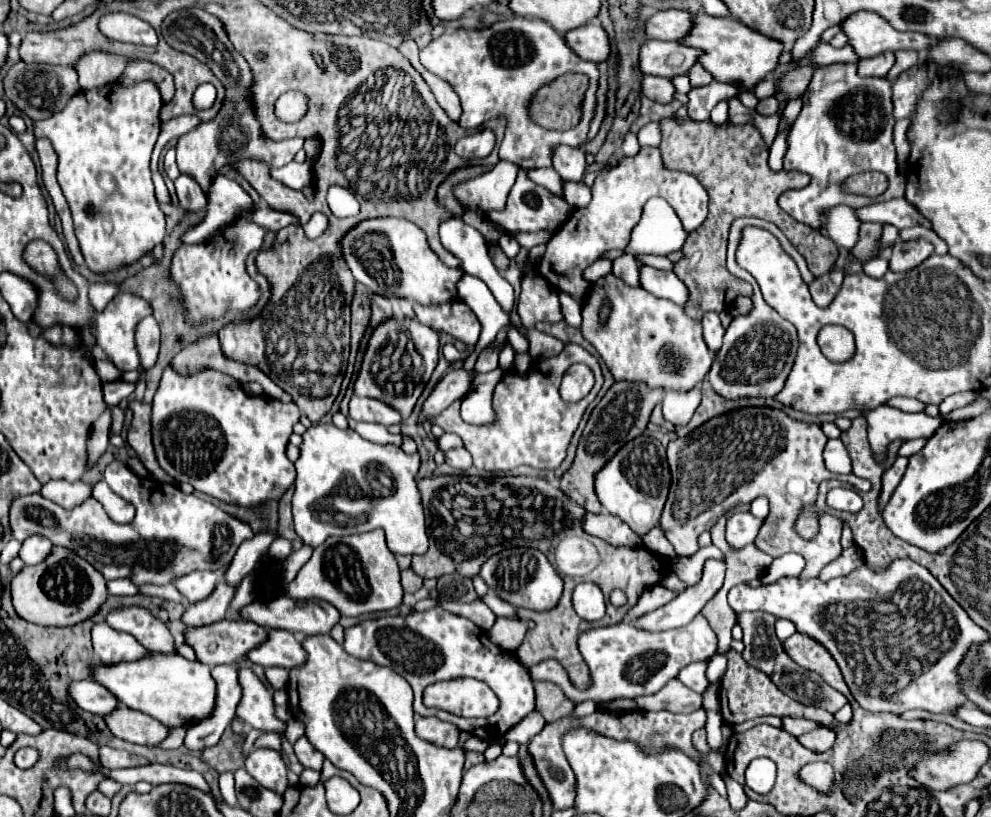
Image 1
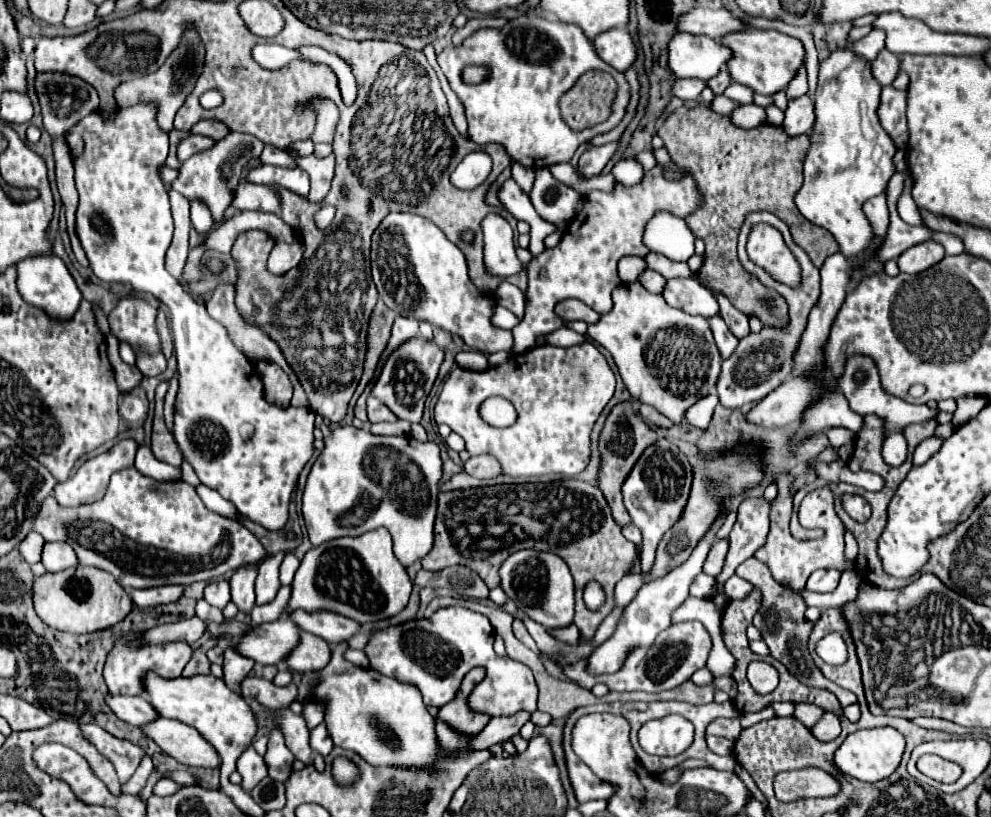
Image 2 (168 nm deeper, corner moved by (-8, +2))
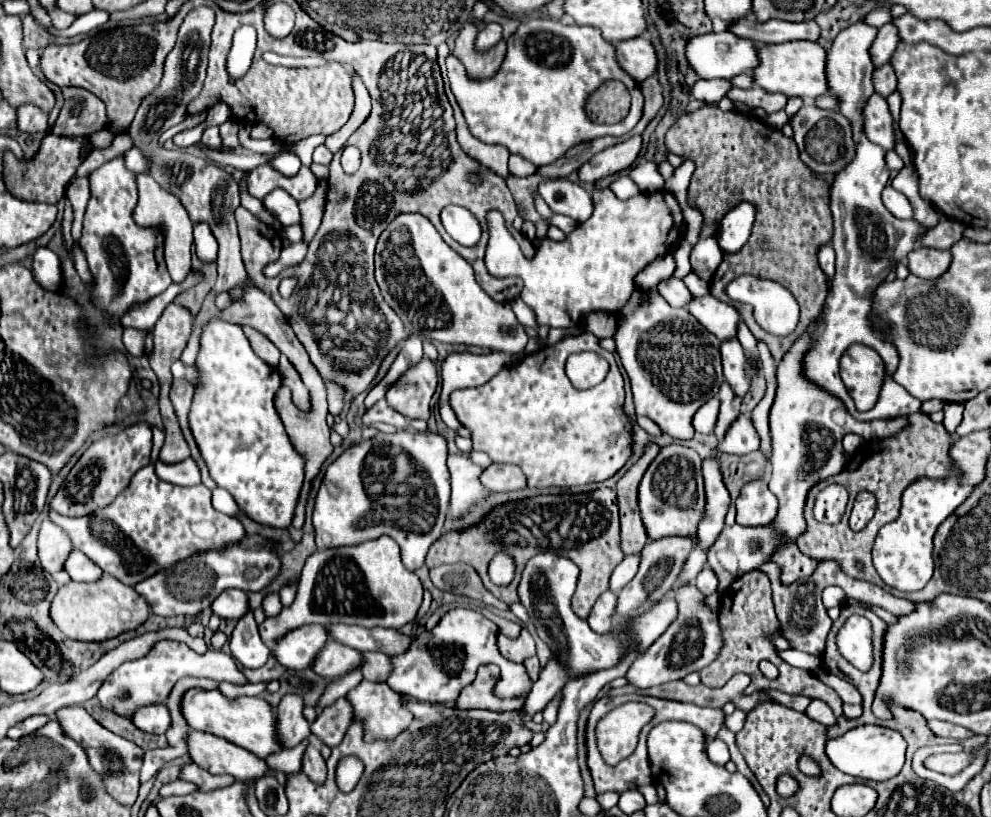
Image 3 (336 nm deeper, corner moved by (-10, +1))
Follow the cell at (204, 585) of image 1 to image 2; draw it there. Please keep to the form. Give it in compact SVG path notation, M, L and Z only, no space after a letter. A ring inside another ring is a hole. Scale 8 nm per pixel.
M213 581L213 583L207 583L207 587L205 587L205 591L203 591L203 599L205 599L209 605L213 605L213 607L223 609L223 607L227 605L227 601L231 599L227 581Z

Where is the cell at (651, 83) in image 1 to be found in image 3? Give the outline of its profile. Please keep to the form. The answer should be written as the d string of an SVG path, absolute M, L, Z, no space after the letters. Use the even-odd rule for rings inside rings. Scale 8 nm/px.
M699 80L693 90L691 96L697 100L703 100L707 104L715 104L721 98L727 96L727 90L731 90L733 84L729 80Z

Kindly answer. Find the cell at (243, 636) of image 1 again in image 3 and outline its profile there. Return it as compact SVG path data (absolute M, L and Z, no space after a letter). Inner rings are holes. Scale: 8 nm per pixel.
M301 626L283 636L273 654L285 668L305 670L311 668L327 640L329 632L325 626Z

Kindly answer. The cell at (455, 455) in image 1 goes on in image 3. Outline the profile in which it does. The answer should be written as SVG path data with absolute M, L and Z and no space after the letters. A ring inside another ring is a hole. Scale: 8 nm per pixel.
M491 464L485 468L481 482L493 490L493 492L511 492L511 490L521 490L527 486L527 476L521 472L519 466L515 464Z

